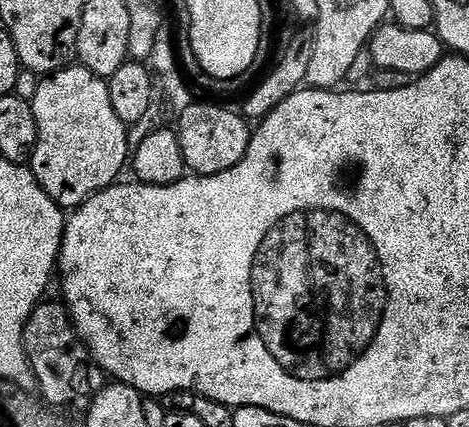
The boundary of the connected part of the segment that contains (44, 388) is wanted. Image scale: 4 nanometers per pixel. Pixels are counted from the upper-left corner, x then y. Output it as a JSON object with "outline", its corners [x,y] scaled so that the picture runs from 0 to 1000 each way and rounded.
{"outline":[[[98,700],[79,714],[79,721],[66,735],[66,745],[58,745],[53,770],[49,773],[53,827],[62,841],[62,852],[70,859],[85,925],[98,948],[111,951],[122,960],[139,960],[130,956],[188,958],[198,930],[217,909],[226,906],[228,883],[213,857],[198,850],[198,836],[190,831],[181,806],[168,792],[168,782],[156,770],[156,749],[147,742],[145,721],[139,719],[136,710],[122,705],[119,712],[117,705],[102,703]]]}

